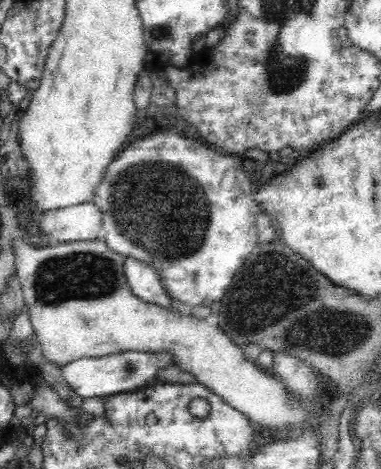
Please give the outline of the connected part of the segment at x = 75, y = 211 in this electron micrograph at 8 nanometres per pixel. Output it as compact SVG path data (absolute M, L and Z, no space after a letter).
M91 201L66 208L54 208L38 220L38 228L53 242L94 240L103 233L101 210Z

